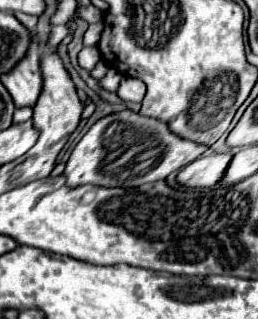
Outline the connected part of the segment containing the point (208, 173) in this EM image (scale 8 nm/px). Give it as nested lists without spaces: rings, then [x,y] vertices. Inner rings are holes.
[[[209,154],[209,156],[201,156],[197,160],[193,160],[191,164],[187,164],[183,170],[179,170],[177,174],[177,182],[181,186],[187,188],[209,188],[215,186],[227,164],[231,160],[231,154]]]

